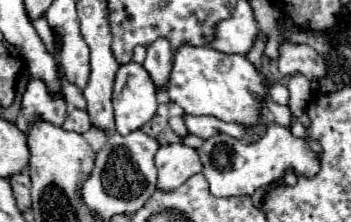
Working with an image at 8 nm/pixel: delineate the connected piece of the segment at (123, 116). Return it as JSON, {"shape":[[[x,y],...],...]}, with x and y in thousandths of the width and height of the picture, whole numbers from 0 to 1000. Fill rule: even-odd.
{"shape":[[[365,279],[342,297],[319,414],[319,486],[342,613],[399,586],[444,514],[444,387],[399,288]]]}

